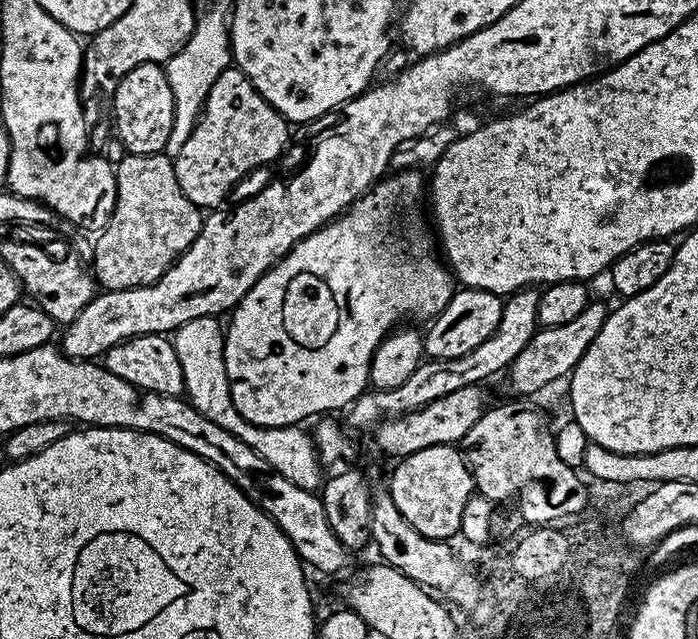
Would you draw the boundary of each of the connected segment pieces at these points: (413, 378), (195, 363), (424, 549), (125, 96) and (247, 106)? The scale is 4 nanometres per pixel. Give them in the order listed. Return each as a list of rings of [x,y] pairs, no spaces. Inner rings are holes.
[[[535,287],[521,288],[520,291],[511,293],[504,300],[502,318],[498,322],[494,334],[490,334],[490,338],[486,338],[486,342],[482,342],[482,346],[474,346],[474,350],[470,350],[470,354],[462,354],[462,358],[425,359],[414,370],[414,374],[410,374],[410,378],[406,378],[406,382],[402,382],[402,386],[365,390],[346,409],[347,427],[349,429],[375,429],[377,424],[381,424],[392,416],[401,416],[418,410],[438,398],[446,398],[446,394],[454,394],[454,390],[462,390],[462,386],[483,385],[484,380],[490,379],[491,376],[496,376],[499,372],[501,375],[508,365],[514,362],[514,358],[518,358],[518,354],[522,354],[526,342],[530,342],[532,335],[537,332],[536,319],[538,318],[539,301],[540,292]]]
[[[215,316],[194,318],[194,322],[186,322],[174,333],[174,343],[178,362],[182,364],[182,378],[187,399],[211,422],[217,423],[222,429],[230,431],[242,442],[246,442],[250,449],[264,458],[283,478],[288,478],[302,490],[316,492],[322,484],[322,469],[316,453],[316,444],[311,435],[307,431],[303,432],[303,427],[295,424],[285,428],[263,428],[242,418],[242,414],[238,414],[230,398],[230,382],[224,361],[226,332],[220,322]]]
[[[377,491],[372,501],[372,538],[371,543],[376,544],[376,548],[380,551],[379,559],[383,563],[388,564],[391,568],[397,568],[402,574],[406,574],[406,578],[410,578],[415,584],[422,584],[429,590],[435,590],[437,593],[444,592],[458,606],[473,611],[477,609],[480,601],[480,592],[483,593],[482,580],[475,576],[458,557],[452,553],[452,544],[442,540],[431,540],[422,534],[418,534],[418,530],[414,530],[414,526],[410,526],[410,522],[406,522],[406,518],[402,518],[402,510],[398,510],[398,506],[394,506],[394,498],[391,491]]]
[[[161,65],[134,66],[134,70],[130,70],[130,74],[122,77],[111,93],[110,112],[111,108],[112,116],[116,119],[116,136],[124,143],[125,153],[133,156],[154,156],[163,153],[166,138],[170,138],[170,130],[174,122],[174,94],[170,94],[170,82]]]
[[[229,66],[218,74],[214,86],[210,86],[210,94],[204,103],[204,111],[200,114],[200,119],[196,121],[194,130],[190,138],[186,138],[186,146],[174,158],[176,165],[176,177],[178,186],[190,198],[190,202],[201,210],[212,210],[228,196],[228,191],[243,178],[247,172],[252,172],[255,168],[260,168],[263,164],[268,164],[271,160],[276,160],[280,156],[280,151],[288,144],[288,131],[290,125],[262,94],[252,85],[252,79],[246,74],[242,74],[240,69]]]

